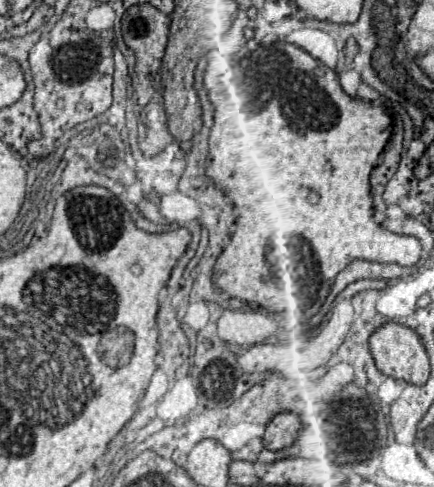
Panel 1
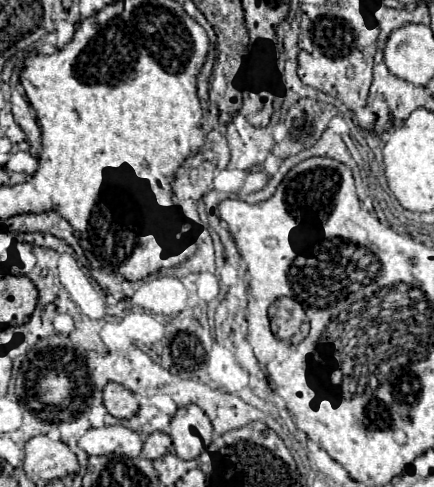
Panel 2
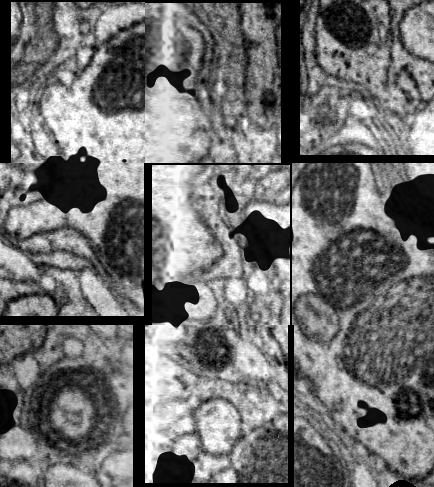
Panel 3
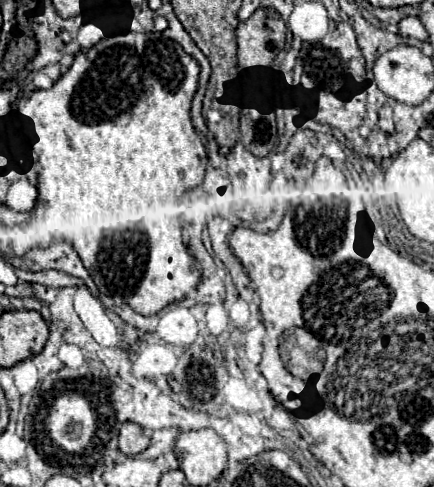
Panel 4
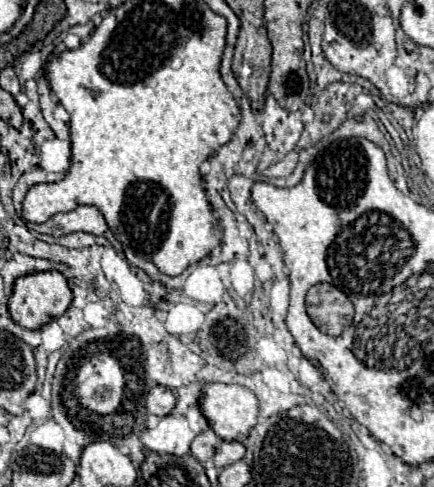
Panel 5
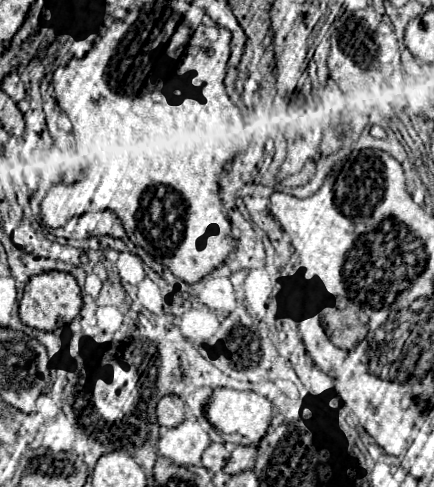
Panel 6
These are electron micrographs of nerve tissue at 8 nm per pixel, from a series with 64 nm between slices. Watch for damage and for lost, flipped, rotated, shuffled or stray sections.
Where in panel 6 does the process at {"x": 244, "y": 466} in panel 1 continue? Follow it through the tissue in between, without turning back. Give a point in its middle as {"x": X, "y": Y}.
{"x": 214, "y": 460}

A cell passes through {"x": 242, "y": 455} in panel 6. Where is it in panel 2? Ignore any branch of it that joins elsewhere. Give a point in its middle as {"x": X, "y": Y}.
{"x": 171, "y": 468}

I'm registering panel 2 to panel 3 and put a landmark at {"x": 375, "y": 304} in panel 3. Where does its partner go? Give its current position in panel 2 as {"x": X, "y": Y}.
{"x": 347, "y": 311}

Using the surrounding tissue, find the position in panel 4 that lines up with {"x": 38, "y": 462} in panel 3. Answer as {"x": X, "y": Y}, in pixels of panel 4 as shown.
{"x": 36, "y": 470}

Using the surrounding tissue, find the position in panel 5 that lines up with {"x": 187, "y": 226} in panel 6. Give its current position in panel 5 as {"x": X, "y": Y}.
{"x": 169, "y": 219}

